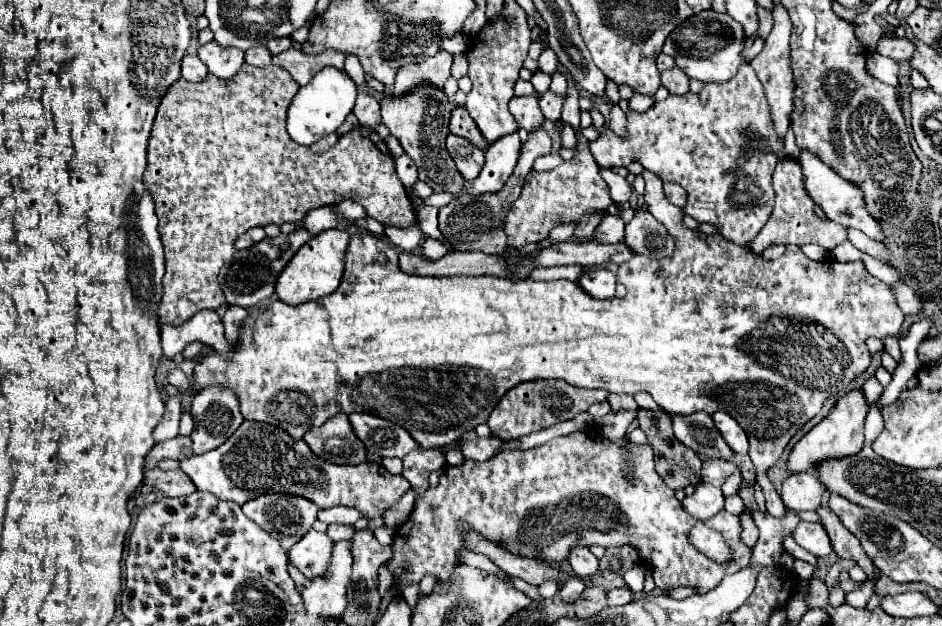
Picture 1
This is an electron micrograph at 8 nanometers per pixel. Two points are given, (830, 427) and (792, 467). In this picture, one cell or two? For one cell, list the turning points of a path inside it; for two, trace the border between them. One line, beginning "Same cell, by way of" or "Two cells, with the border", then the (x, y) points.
Same cell, by way of (811, 447)

